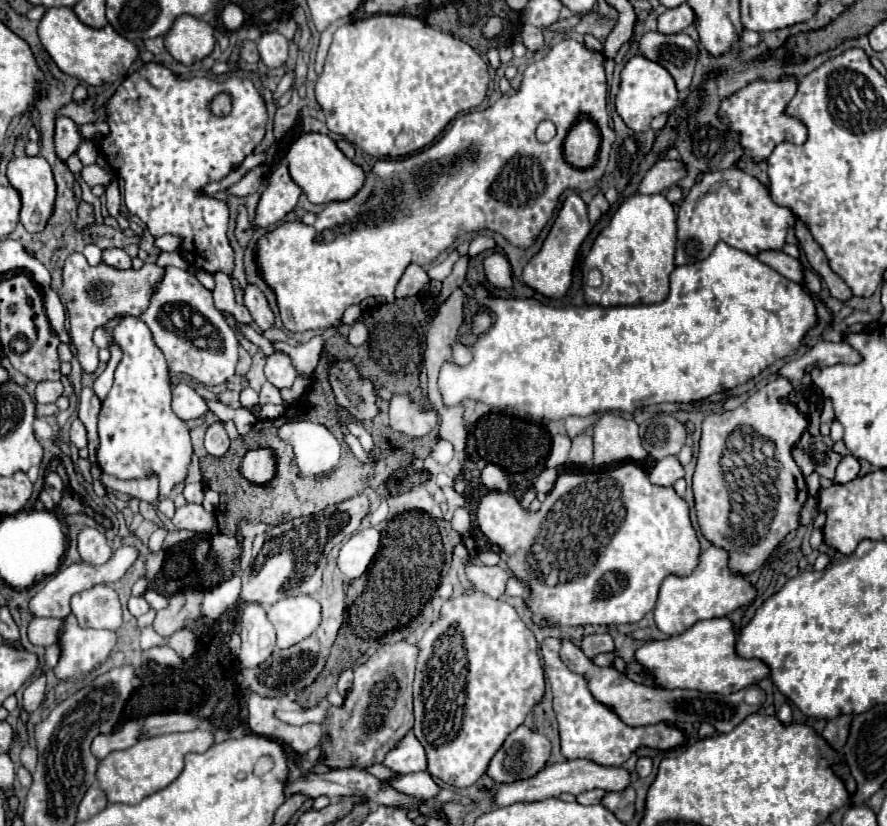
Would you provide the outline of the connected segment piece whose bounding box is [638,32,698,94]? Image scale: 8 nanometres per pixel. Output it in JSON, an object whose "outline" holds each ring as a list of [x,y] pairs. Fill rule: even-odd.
{"outline":[[[644,32],[638,42],[638,52],[644,58],[664,66],[672,74],[680,94],[688,90],[698,56],[696,42],[688,34]]]}

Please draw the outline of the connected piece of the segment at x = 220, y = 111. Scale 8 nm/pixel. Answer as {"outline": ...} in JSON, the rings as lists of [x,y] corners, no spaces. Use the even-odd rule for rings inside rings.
{"outline":[[[218,94],[214,97],[212,104],[210,105],[212,112],[216,112],[216,115],[228,115],[231,112],[231,98],[228,94]]]}

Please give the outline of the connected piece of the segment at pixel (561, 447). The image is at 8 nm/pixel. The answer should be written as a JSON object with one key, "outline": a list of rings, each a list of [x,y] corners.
{"outline":[[[558,434],[554,440],[552,440],[552,450],[550,450],[550,456],[546,460],[546,466],[548,468],[554,468],[554,466],[562,466],[568,462],[568,452],[570,452],[570,438],[564,434]]]}

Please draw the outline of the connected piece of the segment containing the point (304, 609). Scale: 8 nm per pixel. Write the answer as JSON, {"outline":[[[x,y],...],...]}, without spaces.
{"outline":[[[310,596],[282,598],[268,608],[268,620],[276,628],[278,648],[290,648],[310,634],[320,624],[320,604]]]}

